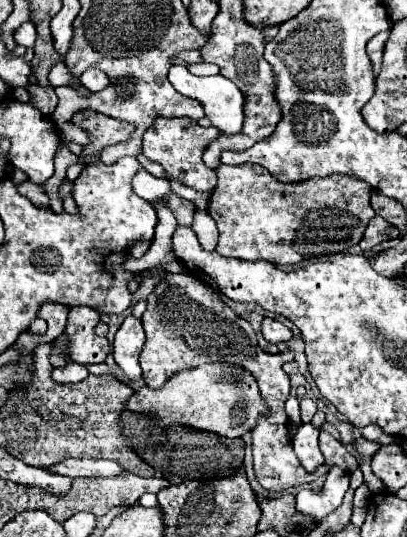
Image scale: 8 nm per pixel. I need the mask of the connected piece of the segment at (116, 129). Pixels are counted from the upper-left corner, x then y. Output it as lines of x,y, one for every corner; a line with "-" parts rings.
79,110
77,114
73,114
71,122
75,126
81,126
89,136
89,144
83,146
83,152
81,152
81,162
83,164
97,162
99,154
105,146
123,142
133,132
131,124
109,118
109,116
103,116
103,114
93,112
93,110

